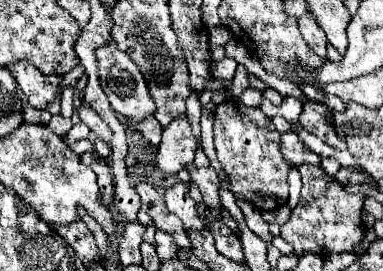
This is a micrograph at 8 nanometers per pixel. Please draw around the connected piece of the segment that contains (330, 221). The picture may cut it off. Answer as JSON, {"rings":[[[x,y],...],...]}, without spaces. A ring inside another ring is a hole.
{"rings":[[[304,165],[300,167],[300,173],[304,181],[302,197],[292,209],[292,217],[288,219],[288,223],[282,225],[280,237],[294,245],[296,255],[302,255],[304,251],[316,251],[318,255],[352,251],[352,247],[364,237],[364,225],[360,215],[366,195],[348,195],[340,183],[330,181],[322,167]]]}

